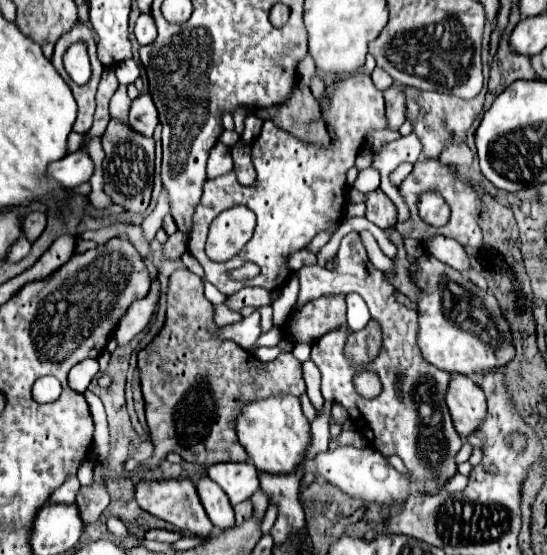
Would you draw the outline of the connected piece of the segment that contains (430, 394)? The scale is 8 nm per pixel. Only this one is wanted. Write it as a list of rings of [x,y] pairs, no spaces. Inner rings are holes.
[[[356,232],[342,238],[342,246],[336,256],[336,268],[324,274],[320,286],[312,280],[312,274],[300,276],[300,300],[302,306],[306,300],[318,298],[316,294],[340,294],[340,292],[358,292],[370,308],[370,314],[382,326],[382,350],[378,358],[366,366],[354,366],[342,352],[346,332],[334,330],[322,336],[316,344],[312,344],[310,360],[318,366],[322,374],[322,396],[334,402],[340,402],[352,422],[358,426],[358,432],[376,448],[382,456],[400,456],[410,478],[416,482],[420,494],[436,494],[454,474],[456,474],[456,454],[462,446],[458,432],[446,412],[444,394],[448,390],[450,374],[434,368],[424,360],[418,348],[418,314],[416,310],[406,308],[396,300],[396,288],[386,280],[386,274],[378,270]],[[362,370],[378,374],[382,382],[382,392],[368,400],[360,396],[354,388],[354,376]]]

